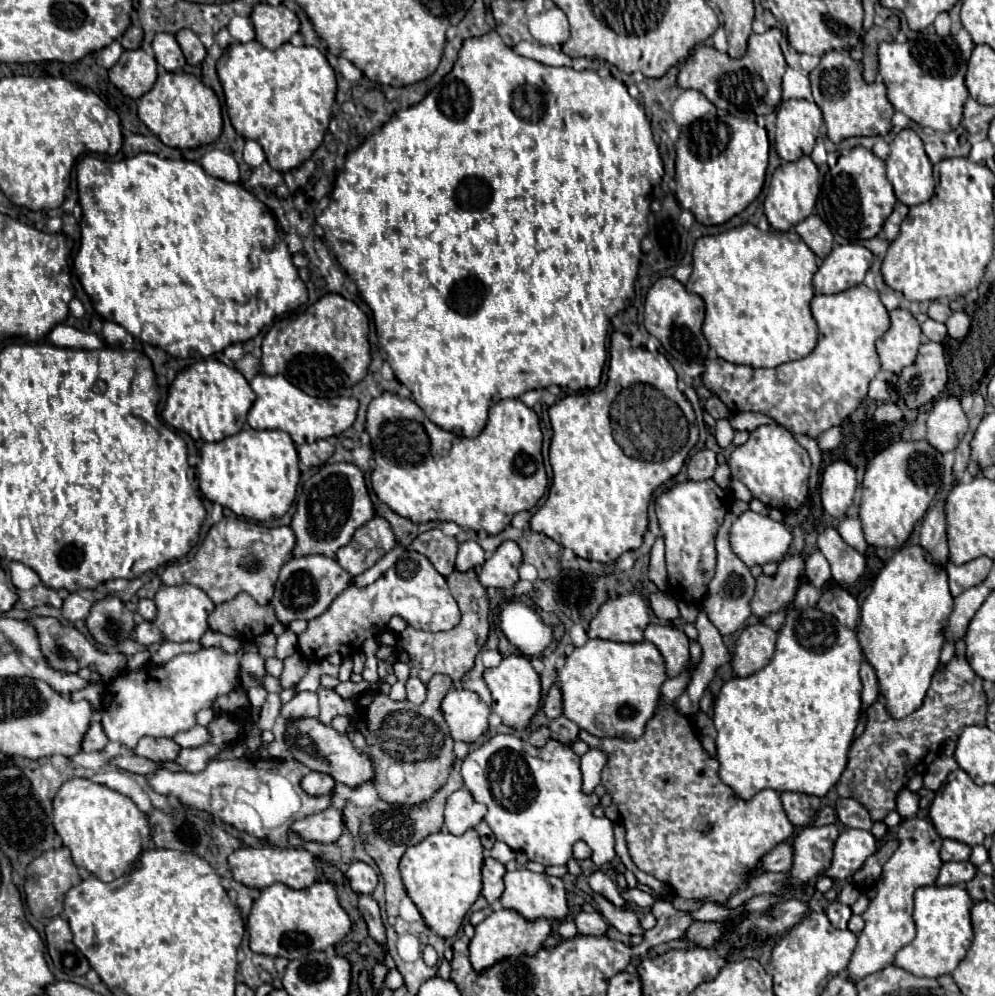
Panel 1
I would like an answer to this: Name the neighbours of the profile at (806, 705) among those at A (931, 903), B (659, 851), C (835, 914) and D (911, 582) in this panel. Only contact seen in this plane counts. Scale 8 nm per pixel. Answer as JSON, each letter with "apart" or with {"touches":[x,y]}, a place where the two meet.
{"A":"apart","B":{"touches":[734,791]},"C":"apart","D":{"touches":[859,642]}}

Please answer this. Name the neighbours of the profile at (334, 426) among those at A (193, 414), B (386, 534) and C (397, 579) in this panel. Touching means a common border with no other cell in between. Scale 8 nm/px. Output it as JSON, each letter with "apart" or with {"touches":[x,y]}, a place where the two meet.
{"A":{"touches":[253,401]},"B":"apart","C":"apart"}

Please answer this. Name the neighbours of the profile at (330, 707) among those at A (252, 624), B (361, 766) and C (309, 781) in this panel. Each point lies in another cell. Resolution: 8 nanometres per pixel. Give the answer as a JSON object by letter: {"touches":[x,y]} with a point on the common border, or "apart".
{"A":"apart","B":{"touches":[322,723]},"C":"apart"}

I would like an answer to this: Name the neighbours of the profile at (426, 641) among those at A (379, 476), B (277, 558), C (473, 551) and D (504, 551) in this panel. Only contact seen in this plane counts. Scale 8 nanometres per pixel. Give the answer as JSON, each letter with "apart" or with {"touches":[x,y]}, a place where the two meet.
{"A":"apart","B":"apart","C":{"touches":[465,571]},"D":{"touches":[481,582]}}

